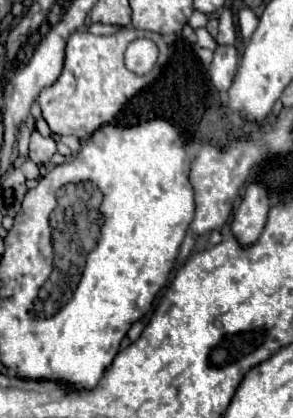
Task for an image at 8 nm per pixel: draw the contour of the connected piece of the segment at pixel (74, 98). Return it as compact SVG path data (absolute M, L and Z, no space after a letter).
M121 27L117 33L113 35L91 35L89 31L75 31L67 45L65 45L65 63L63 63L63 71L59 75L59 79L51 85L51 87L45 87L41 93L39 93L39 107L43 111L43 119L47 121L51 133L55 135L75 135L79 139L87 139L95 129L99 129L101 125L113 121L113 117L121 111L121 107L137 93L141 91L143 87L147 87L149 83L153 83L157 77L159 77L159 71L167 65L167 61L171 59L171 49L169 45L163 41L161 35L157 33L149 33L149 39L153 39L157 45L161 45L161 65L157 65L149 75L143 75L143 77L137 77L133 75L125 63L123 63L123 55L125 55L125 49L131 41L139 39L141 37L141 31L139 29L131 29L131 27Z

